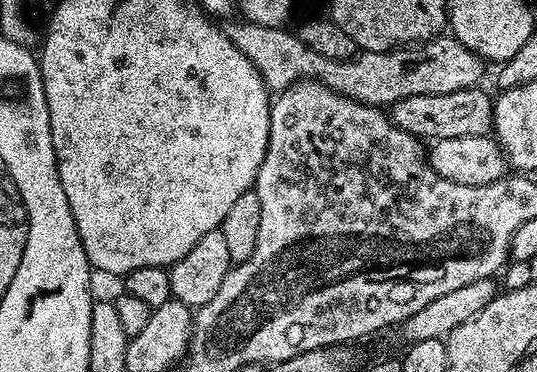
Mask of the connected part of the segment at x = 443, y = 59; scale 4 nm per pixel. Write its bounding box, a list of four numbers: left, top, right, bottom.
[226,22,485,106]

